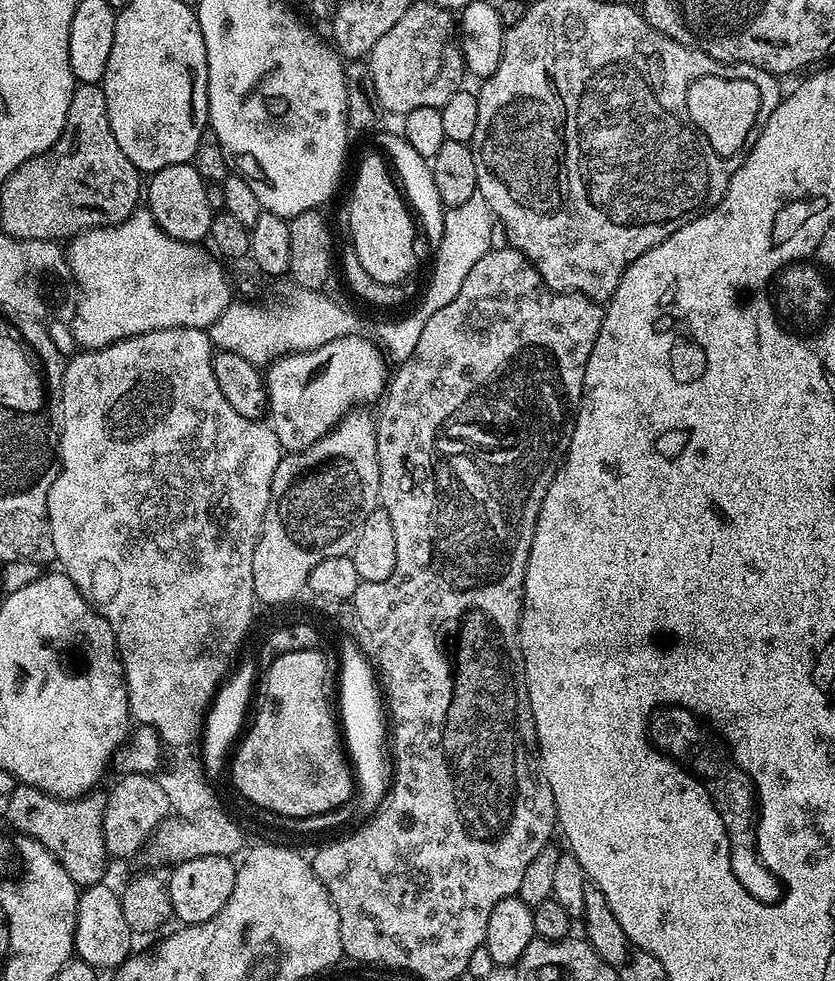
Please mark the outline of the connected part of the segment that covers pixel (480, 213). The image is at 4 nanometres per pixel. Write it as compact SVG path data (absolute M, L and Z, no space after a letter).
M479 194L472 196L470 202L462 202L462 206L454 206L444 213L444 229L442 230L442 242L434 250L436 265L432 268L432 277L428 280L428 289L420 300L420 305L409 316L396 320L393 324L384 324L377 330L374 340L386 353L387 359L399 362L410 358L414 354L414 346L418 346L418 338L426 322L430 322L432 315L442 310L446 302L454 302L458 290L462 290L462 282L466 282L466 274L470 274L474 262L482 258L489 250L491 226L494 217L486 198Z

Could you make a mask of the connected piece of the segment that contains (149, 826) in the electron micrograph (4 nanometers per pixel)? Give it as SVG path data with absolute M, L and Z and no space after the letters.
M126 772L119 777L120 781L107 793L104 801L104 851L109 857L128 856L148 835L170 816L170 801L160 785L159 779L152 774Z

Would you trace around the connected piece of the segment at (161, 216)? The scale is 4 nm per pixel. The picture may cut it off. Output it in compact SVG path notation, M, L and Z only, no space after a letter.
M191 162L166 166L162 170L151 173L146 184L146 207L154 214L158 226L170 238L187 244L200 244L212 231L214 209L210 206L208 184L198 174Z

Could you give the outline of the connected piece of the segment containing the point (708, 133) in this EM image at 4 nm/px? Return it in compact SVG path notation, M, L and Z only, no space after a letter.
M700 76L692 80L687 88L686 104L692 124L706 138L711 149L725 158L732 158L741 147L741 150L745 147L751 137L750 130L762 110L758 88L752 80L727 76Z

